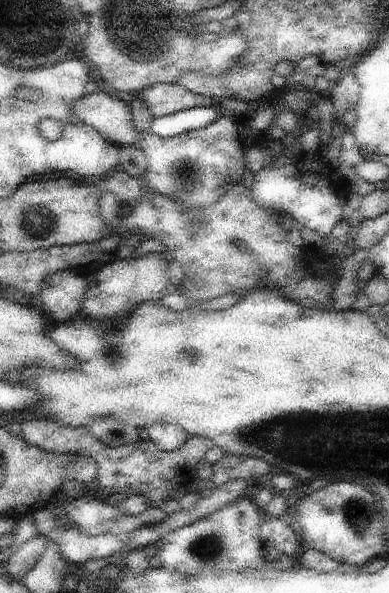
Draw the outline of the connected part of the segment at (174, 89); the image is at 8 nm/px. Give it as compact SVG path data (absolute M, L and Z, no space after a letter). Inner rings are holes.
M158 83L141 93L142 100L154 118L189 109L192 107L210 107L210 100L194 94L176 83Z

